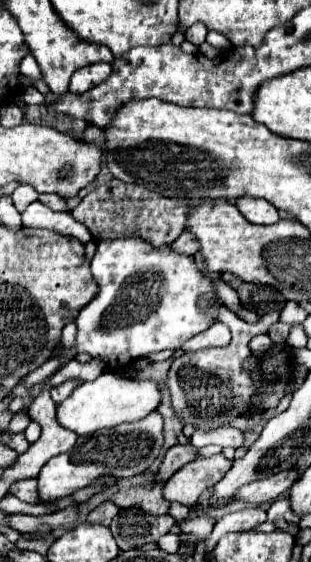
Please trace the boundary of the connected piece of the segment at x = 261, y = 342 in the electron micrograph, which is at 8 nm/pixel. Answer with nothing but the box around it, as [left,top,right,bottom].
[249,334,273,352]

